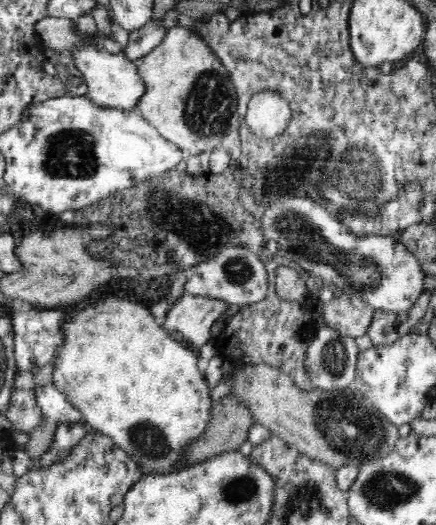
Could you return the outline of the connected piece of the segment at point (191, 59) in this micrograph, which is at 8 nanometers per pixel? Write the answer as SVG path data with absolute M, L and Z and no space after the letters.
M175 26L165 31L159 44L144 57L137 58L135 65L138 74L143 78L144 91L135 101L135 110L155 128L159 135L181 149L184 157L208 153L221 147L221 141L235 121L237 109L236 89L228 74L227 68L221 63L215 53L209 49L195 32L190 33L189 28Z

